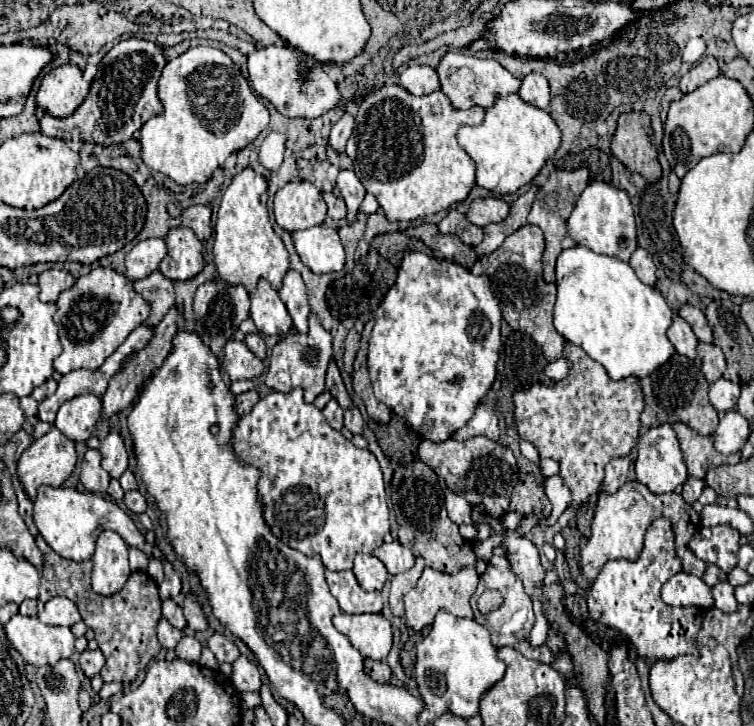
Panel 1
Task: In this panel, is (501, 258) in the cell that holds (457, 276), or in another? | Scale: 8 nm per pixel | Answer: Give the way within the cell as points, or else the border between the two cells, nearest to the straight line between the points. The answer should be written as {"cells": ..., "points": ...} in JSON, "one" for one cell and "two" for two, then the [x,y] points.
{"cells":"two","points":[[469,269],[474,275],[487,275],[490,278],[492,293],[500,302],[503,319]]}

